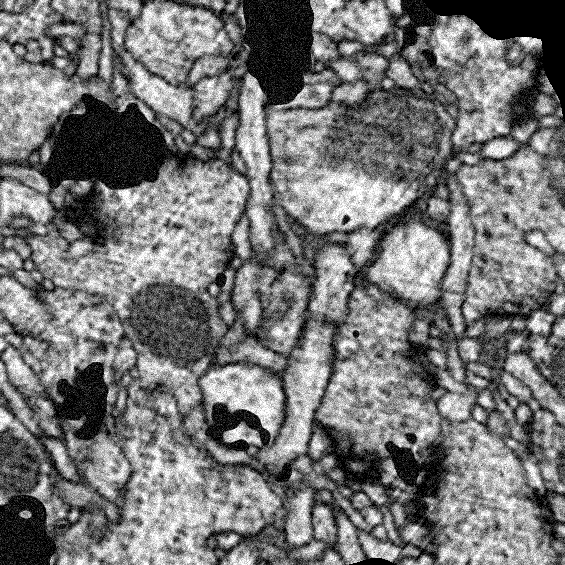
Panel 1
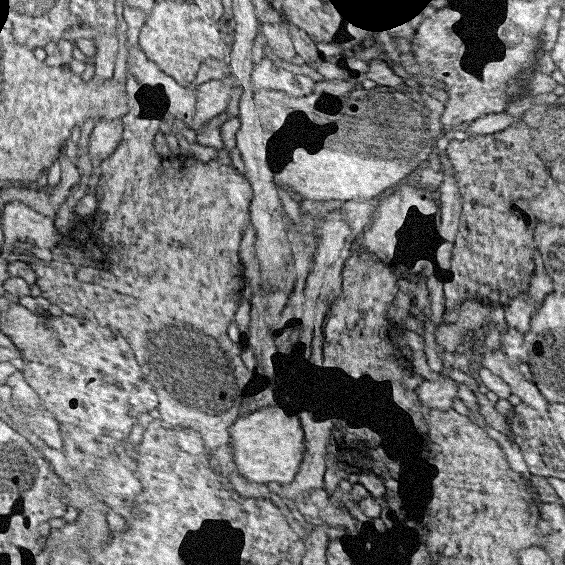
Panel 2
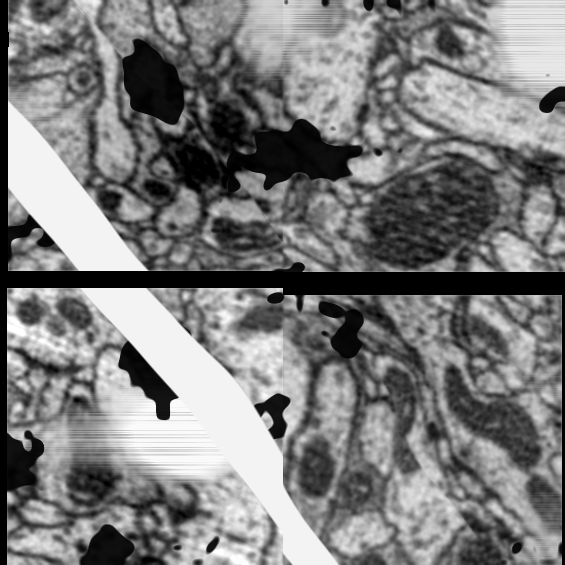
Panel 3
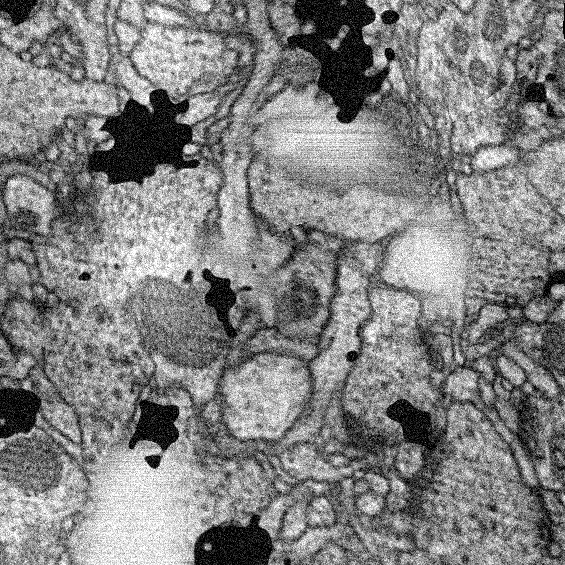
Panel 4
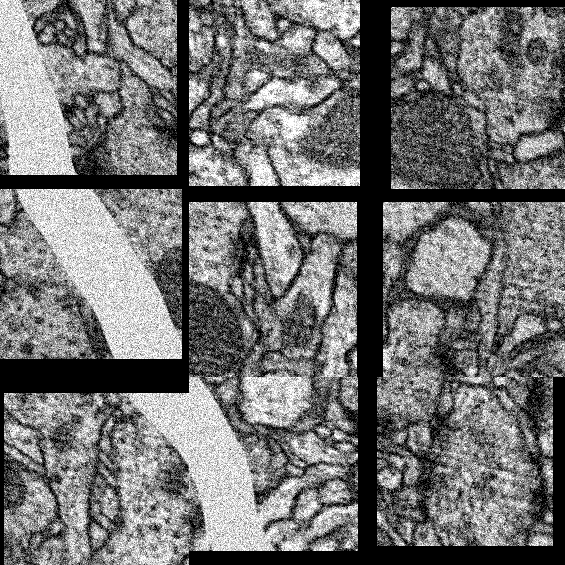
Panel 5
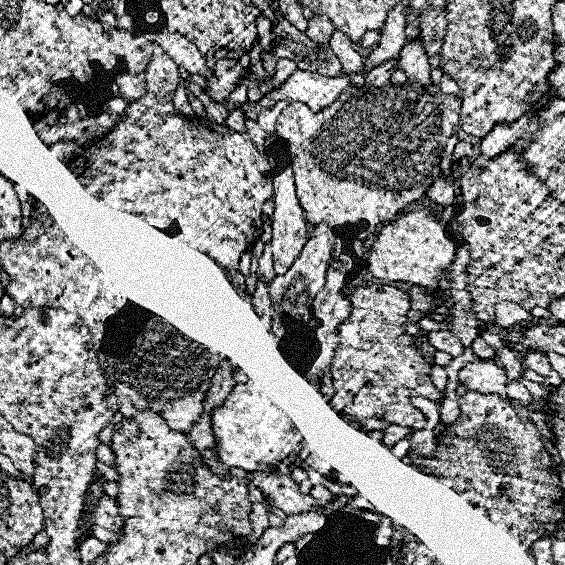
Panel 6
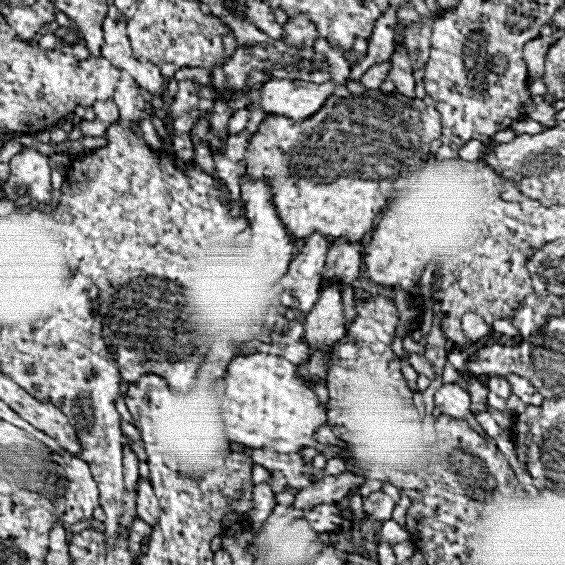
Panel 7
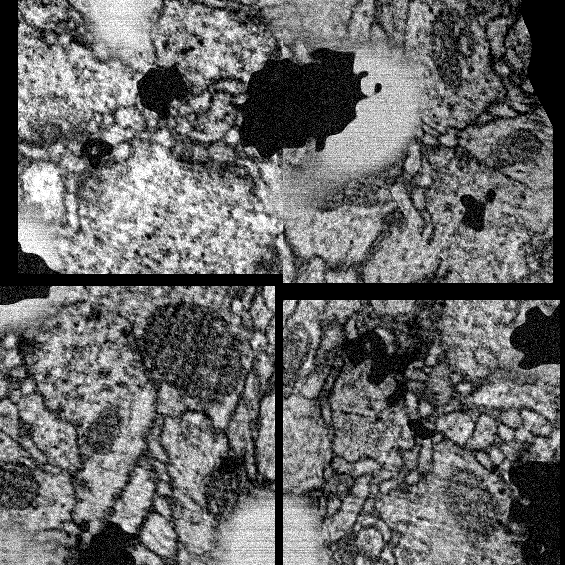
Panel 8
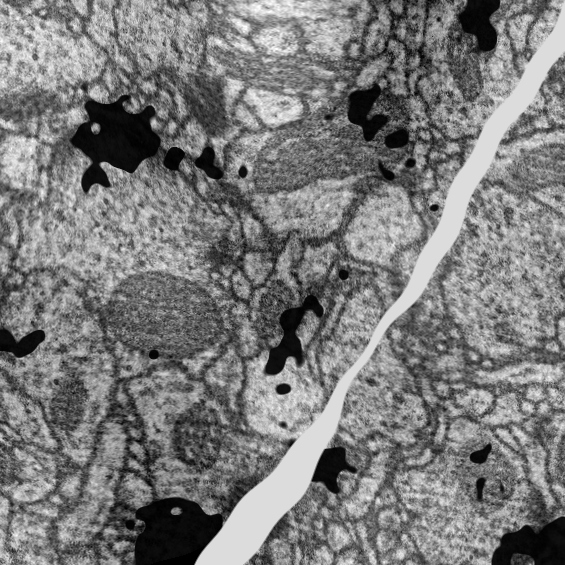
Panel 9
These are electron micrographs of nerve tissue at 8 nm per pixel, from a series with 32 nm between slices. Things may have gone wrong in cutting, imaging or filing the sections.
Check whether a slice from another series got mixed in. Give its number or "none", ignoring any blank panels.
3

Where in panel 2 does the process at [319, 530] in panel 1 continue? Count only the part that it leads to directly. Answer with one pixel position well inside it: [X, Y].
[338, 560]

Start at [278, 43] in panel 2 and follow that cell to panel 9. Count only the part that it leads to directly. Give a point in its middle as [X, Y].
[278, 38]

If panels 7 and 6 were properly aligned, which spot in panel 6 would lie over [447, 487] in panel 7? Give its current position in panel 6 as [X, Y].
[466, 466]

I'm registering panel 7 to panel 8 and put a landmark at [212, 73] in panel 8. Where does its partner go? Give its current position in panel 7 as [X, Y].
[179, 64]

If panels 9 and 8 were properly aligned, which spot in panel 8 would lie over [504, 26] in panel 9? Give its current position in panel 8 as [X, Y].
[483, 30]

